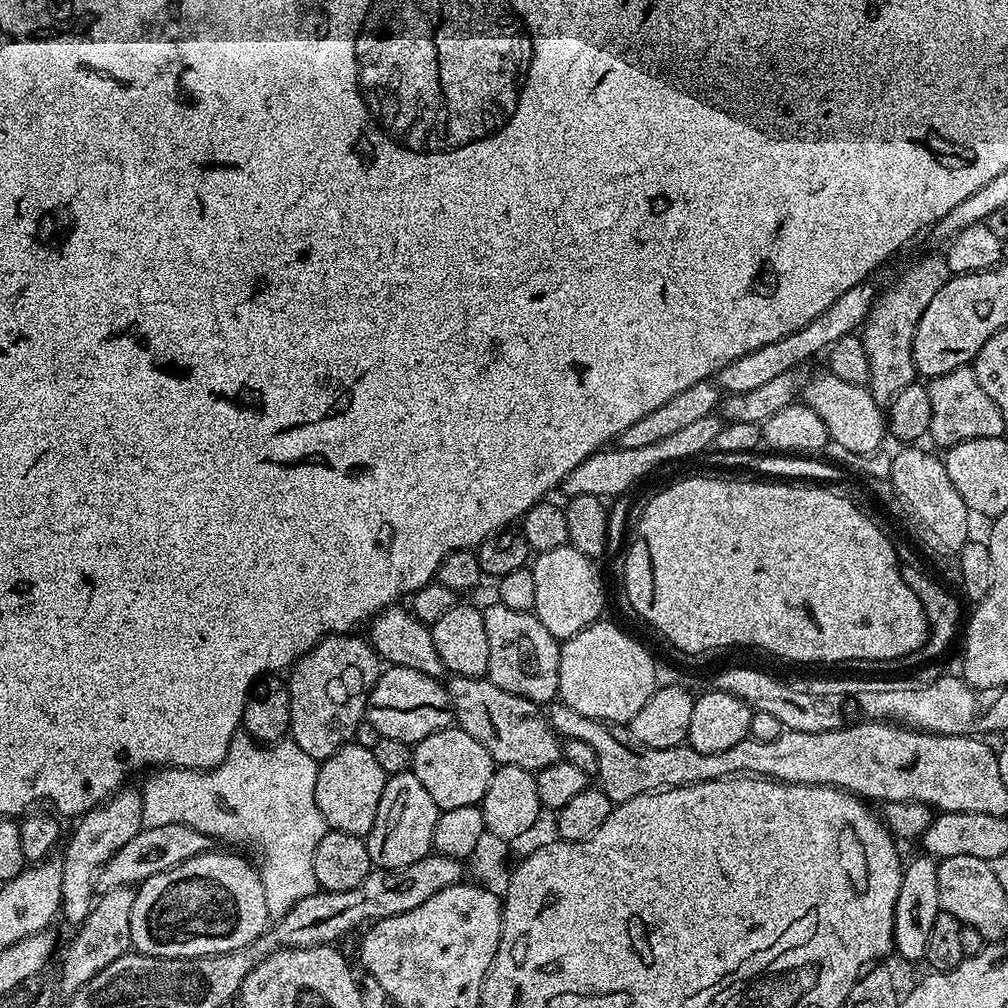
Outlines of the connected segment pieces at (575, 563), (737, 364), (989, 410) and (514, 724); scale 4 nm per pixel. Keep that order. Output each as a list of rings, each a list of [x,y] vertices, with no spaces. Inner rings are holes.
[[[565,546],[546,550],[531,561],[534,574],[534,614],[558,641],[569,640],[586,626],[597,623],[604,612],[604,580],[596,569],[597,561],[577,548]]]
[[[865,282],[846,290],[842,298],[836,298],[818,314],[818,318],[810,318],[802,330],[794,330],[794,334],[786,334],[786,338],[778,338],[776,342],[766,342],[766,346],[758,346],[758,350],[750,350],[742,354],[734,362],[716,373],[714,380],[725,393],[749,392],[758,386],[763,386],[778,374],[786,374],[799,369],[803,360],[816,356],[831,348],[832,344],[843,336],[853,335],[863,325],[864,317],[868,315],[873,300],[877,299],[878,292],[871,288],[871,283]]]
[[[971,367],[950,370],[950,374],[931,377],[926,387],[930,394],[930,426],[928,436],[944,450],[974,438],[1003,437],[1006,426],[998,406],[990,399],[990,394],[978,386],[978,378]]]
[[[452,676],[447,681],[448,697],[452,700],[454,720],[459,728],[466,730],[470,738],[478,738],[482,746],[492,755],[497,765],[509,764],[518,766],[530,773],[537,773],[540,769],[557,764],[562,758],[562,740],[556,735],[549,717],[542,713],[541,705],[530,702],[518,694],[510,694],[498,686],[494,686],[491,680],[479,676]]]

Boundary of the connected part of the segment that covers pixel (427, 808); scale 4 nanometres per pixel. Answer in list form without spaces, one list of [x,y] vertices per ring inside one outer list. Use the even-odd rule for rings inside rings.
[[[412,771],[391,773],[384,782],[378,814],[374,814],[374,826],[366,837],[373,865],[376,868],[405,868],[410,862],[418,862],[430,855],[434,826],[438,826],[441,811]]]

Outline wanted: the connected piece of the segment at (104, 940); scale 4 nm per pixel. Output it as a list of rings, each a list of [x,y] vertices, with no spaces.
[[[116,887],[101,893],[93,903],[91,911],[75,931],[77,934],[62,958],[60,988],[63,995],[69,996],[78,991],[99,970],[105,969],[110,962],[131,949],[130,912],[133,910],[135,897],[133,887]]]

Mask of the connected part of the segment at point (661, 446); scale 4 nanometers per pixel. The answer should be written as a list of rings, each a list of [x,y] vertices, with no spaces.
[[[713,414],[706,418],[698,418],[698,422],[690,422],[678,434],[670,434],[658,442],[650,442],[650,446],[638,446],[637,448],[622,448],[619,446],[608,446],[603,450],[590,454],[570,474],[566,474],[562,485],[565,497],[574,496],[598,496],[601,498],[620,498],[623,492],[628,492],[643,476],[651,474],[655,468],[663,464],[672,464],[675,460],[688,460],[699,452],[711,449],[715,445],[718,430],[724,428],[726,421],[723,416]]]

